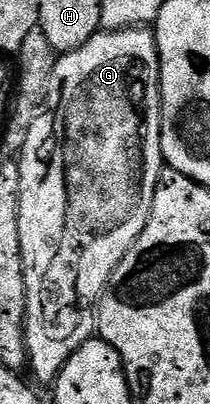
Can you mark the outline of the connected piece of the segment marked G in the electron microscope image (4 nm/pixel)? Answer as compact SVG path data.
M149 27L135 29L111 29L99 31L83 47L70 53L58 56L55 67L51 71L49 94L45 96L45 104L41 114L31 123L31 131L27 135L25 145L19 154L21 178L19 187L19 243L21 258L25 264L25 351L27 354L28 372L33 372L32 380L38 386L52 386L61 374L61 368L69 361L69 356L90 340L95 333L95 310L101 293L107 287L115 267L127 255L127 251L135 243L137 236L149 218L151 203L155 199L155 187L163 168L161 155L161 60L157 50L157 38Z

